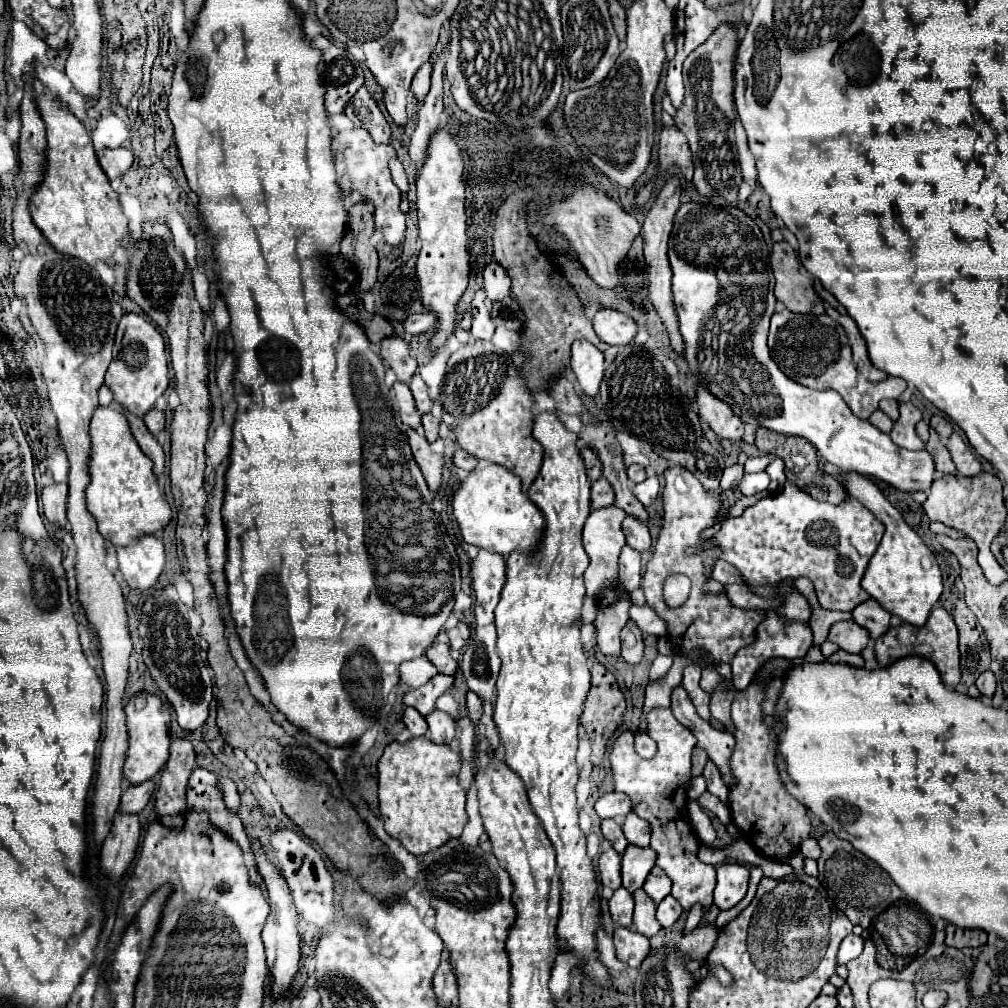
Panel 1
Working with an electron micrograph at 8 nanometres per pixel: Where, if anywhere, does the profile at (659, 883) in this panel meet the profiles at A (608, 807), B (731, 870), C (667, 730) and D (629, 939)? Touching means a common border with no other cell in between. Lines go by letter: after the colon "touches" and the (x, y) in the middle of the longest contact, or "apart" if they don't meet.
A: apart
B: apart
C: touches (667, 875)
D: apart

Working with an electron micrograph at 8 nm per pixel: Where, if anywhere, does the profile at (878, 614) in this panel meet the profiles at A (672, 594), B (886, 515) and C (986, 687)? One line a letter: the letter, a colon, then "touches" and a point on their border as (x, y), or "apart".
A: apart
B: touches (880, 605)
C: apart

